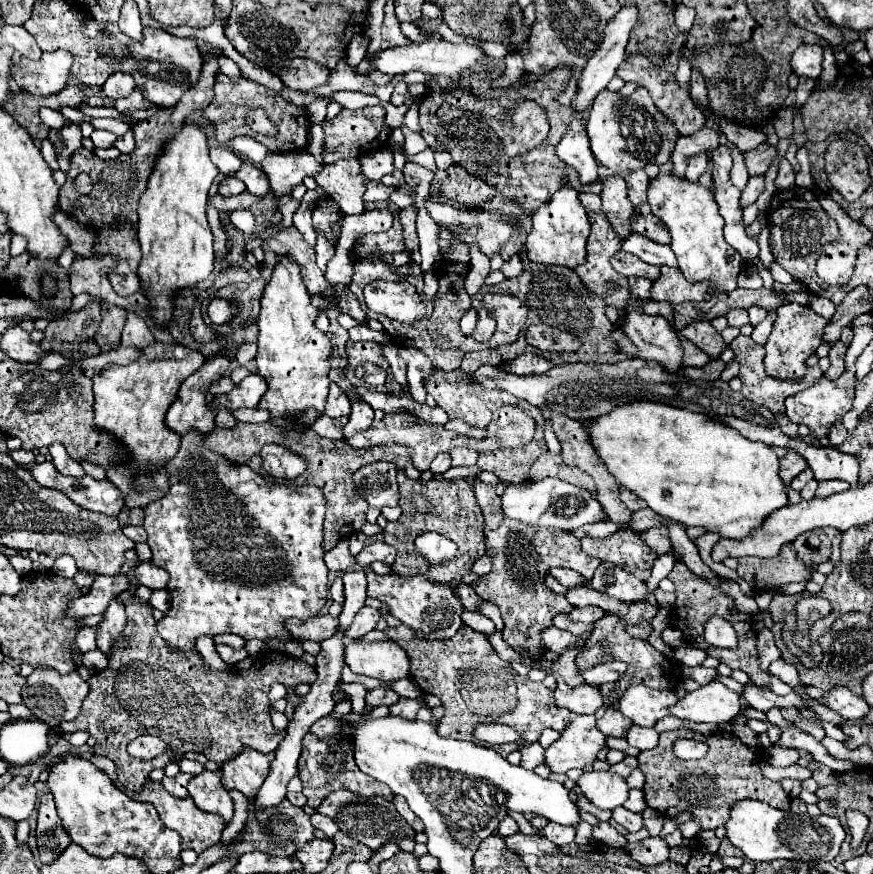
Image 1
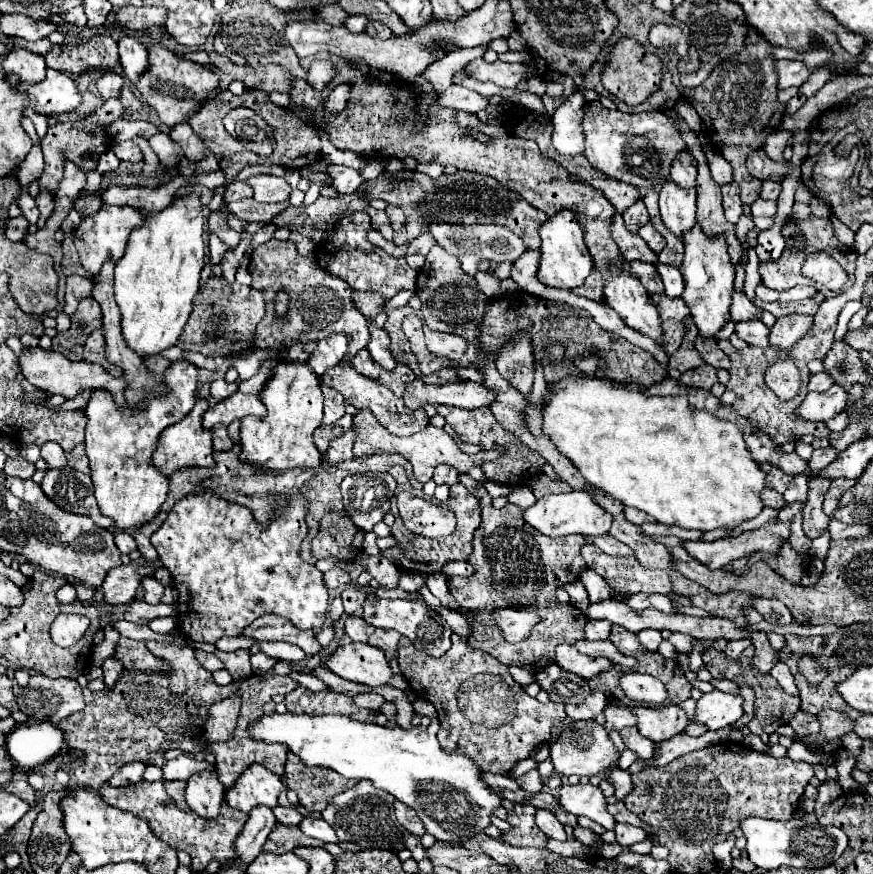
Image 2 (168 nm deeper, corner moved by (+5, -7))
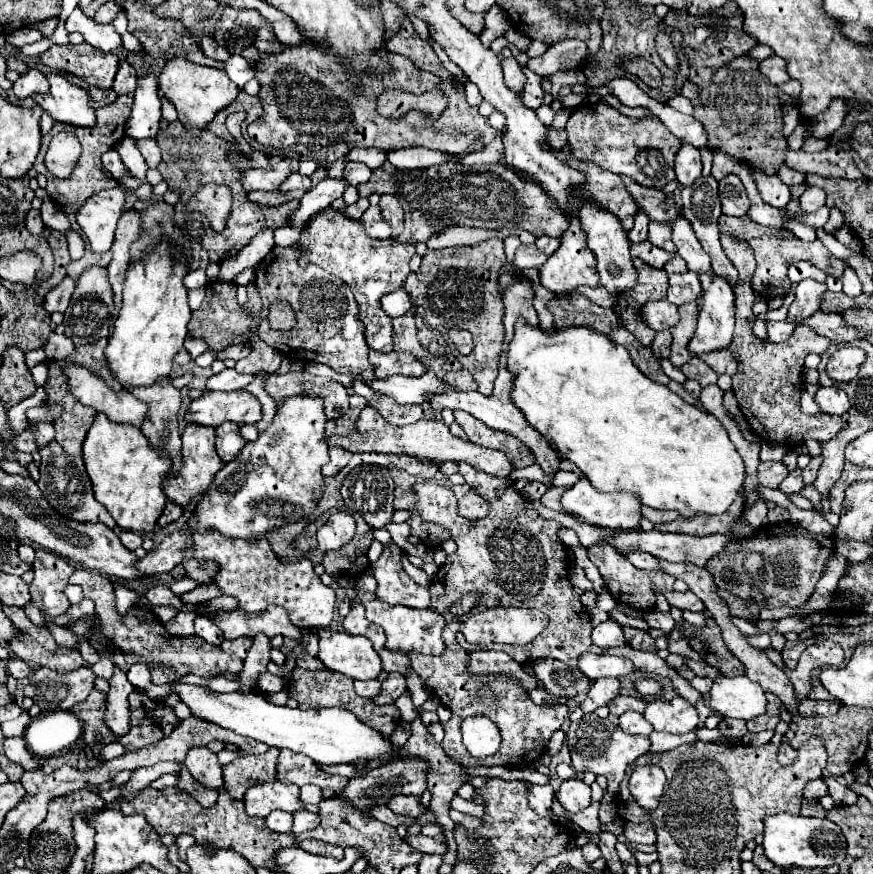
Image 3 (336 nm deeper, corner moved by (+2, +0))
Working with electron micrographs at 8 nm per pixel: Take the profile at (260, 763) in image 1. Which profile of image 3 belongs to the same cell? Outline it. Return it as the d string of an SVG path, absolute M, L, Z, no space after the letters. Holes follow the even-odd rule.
M273 780L271 784L255 784L253 788L249 788L249 792L245 794L245 808L249 816L267 818L273 810L305 810L305 804L299 800L299 786L289 786Z

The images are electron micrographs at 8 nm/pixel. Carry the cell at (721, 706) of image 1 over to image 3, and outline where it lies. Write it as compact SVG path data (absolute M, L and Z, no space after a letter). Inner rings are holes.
M747 676L717 678L711 688L711 706L723 716L751 720L765 712L767 698L761 686Z

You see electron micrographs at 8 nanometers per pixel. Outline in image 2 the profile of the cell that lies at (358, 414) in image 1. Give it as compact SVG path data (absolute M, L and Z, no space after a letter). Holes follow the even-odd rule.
M350 427L348 431L344 431L342 435L338 435L336 439L332 439L328 451L326 451L326 457L332 461L332 463L338 463L338 461L348 461L352 459L352 445L356 441L356 435L358 435L358 429L356 427Z

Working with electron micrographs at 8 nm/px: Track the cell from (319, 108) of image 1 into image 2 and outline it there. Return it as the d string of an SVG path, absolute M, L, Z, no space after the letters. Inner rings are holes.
M352 83L336 85L336 87L328 93L328 97L326 97L326 101L324 101L322 109L324 109L326 113L332 113L332 115L342 113L342 111L348 107L348 101L350 101L350 91L352 91Z

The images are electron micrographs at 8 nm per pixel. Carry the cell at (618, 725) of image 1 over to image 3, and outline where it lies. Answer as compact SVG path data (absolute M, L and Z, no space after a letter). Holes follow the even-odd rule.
M617 696L611 700L609 704L609 712L611 714L625 714L627 710L635 710L635 712L643 712L647 706L647 702L643 698L637 698L637 696Z

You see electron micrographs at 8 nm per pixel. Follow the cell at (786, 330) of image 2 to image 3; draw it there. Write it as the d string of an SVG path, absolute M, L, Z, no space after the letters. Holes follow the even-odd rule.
M803 280L795 286L795 300L789 308L789 318L791 322L801 322L813 312L819 310L821 306L821 296L825 292L825 286L819 284L817 280Z

